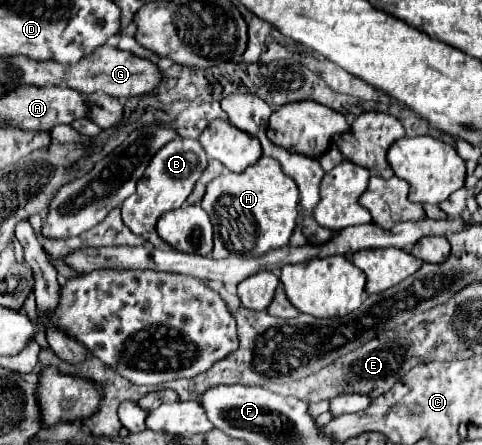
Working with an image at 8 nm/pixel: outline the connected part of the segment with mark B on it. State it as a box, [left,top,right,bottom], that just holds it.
[121,138,209,236]

